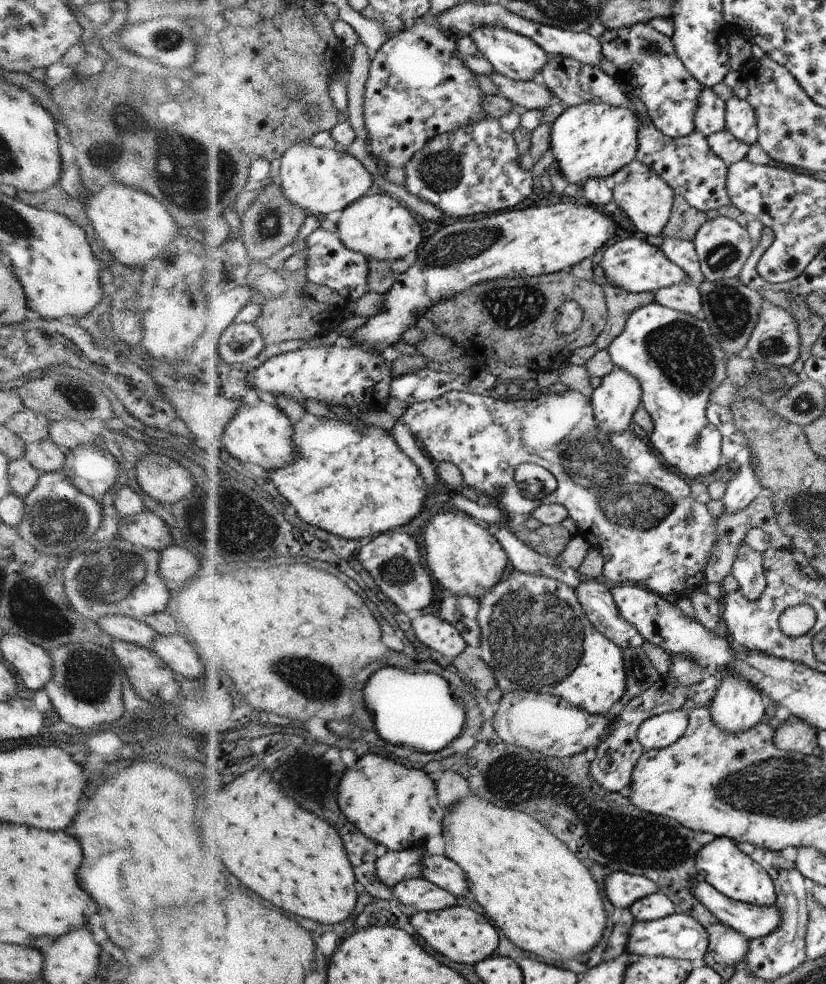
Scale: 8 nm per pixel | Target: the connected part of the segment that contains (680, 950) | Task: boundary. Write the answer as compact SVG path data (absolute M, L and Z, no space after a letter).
M675 913L656 921L636 921L632 926L627 952L644 957L671 957L689 961L702 960L707 955L707 930L698 920L685 913Z

